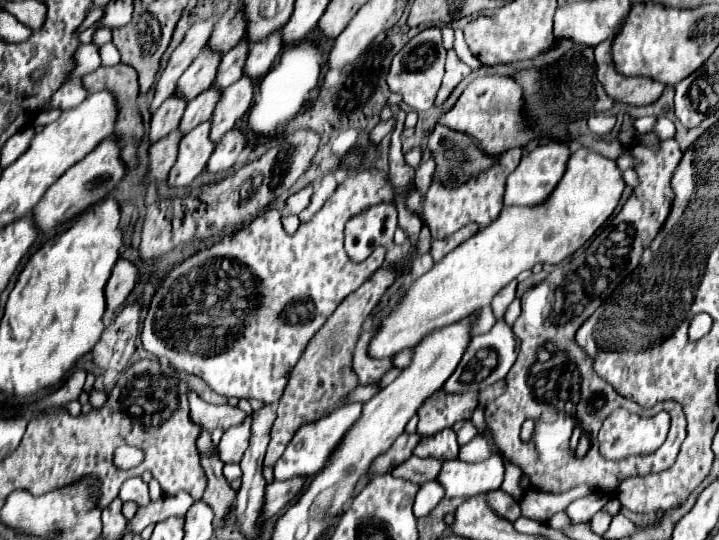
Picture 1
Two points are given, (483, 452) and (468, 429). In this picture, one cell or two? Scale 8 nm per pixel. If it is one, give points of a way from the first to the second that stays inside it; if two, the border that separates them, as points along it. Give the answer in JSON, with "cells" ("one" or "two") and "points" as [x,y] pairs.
{"cells":"two","points":[[459,447],[465,446],[467,443],[470,443],[477,435]]}

